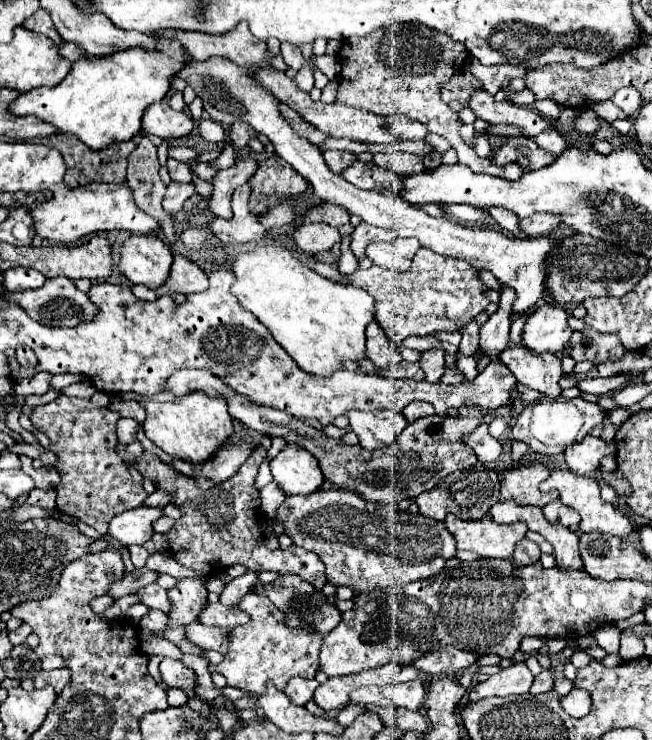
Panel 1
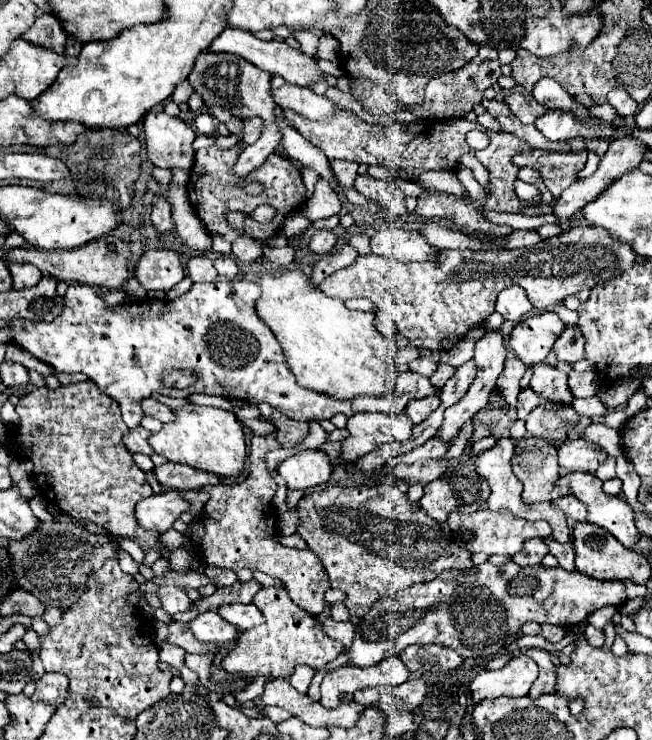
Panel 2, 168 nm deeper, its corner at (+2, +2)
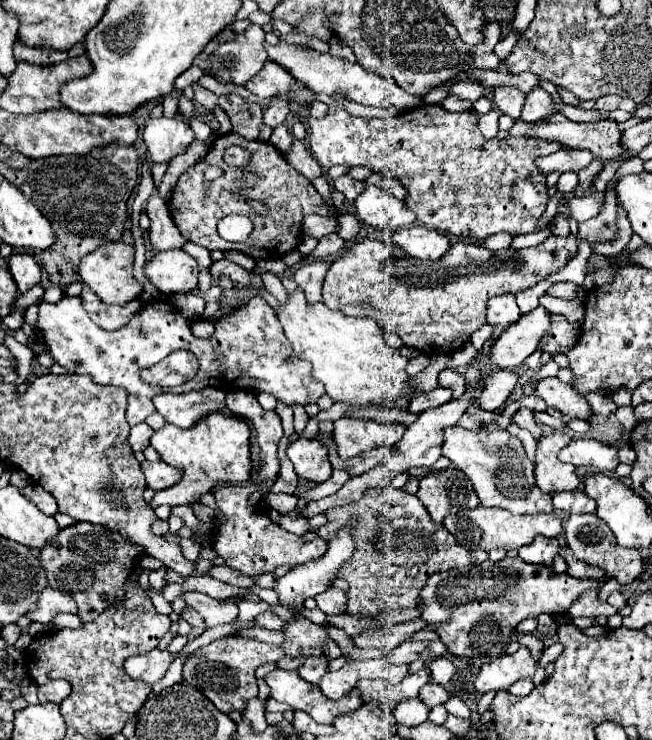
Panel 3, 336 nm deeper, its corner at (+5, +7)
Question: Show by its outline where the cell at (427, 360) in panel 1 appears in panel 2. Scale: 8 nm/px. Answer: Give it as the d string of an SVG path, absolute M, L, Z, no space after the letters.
M438 363L438 369L436 369L434 375L430 377L430 383L432 383L436 389L440 389L440 387L452 377L452 373L454 373L454 367L452 367L452 365L448 365L448 363Z

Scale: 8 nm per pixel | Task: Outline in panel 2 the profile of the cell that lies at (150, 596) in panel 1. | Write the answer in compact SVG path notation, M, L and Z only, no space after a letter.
M158 587L156 593L158 593L160 601L162 601L162 609L168 615L176 615L180 611L186 611L192 605L192 601L188 599L188 595L180 587Z

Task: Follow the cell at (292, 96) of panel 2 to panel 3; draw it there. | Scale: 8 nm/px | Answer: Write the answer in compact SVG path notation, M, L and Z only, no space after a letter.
M267 60L265 68L261 68L261 72L257 72L257 76L253 76L253 80L249 80L249 84L245 84L245 88L259 96L259 98L273 98L277 94L293 94L295 90L295 102L311 102L313 100L313 92L309 88L305 88L303 84L299 84L285 68L281 68L277 62Z

